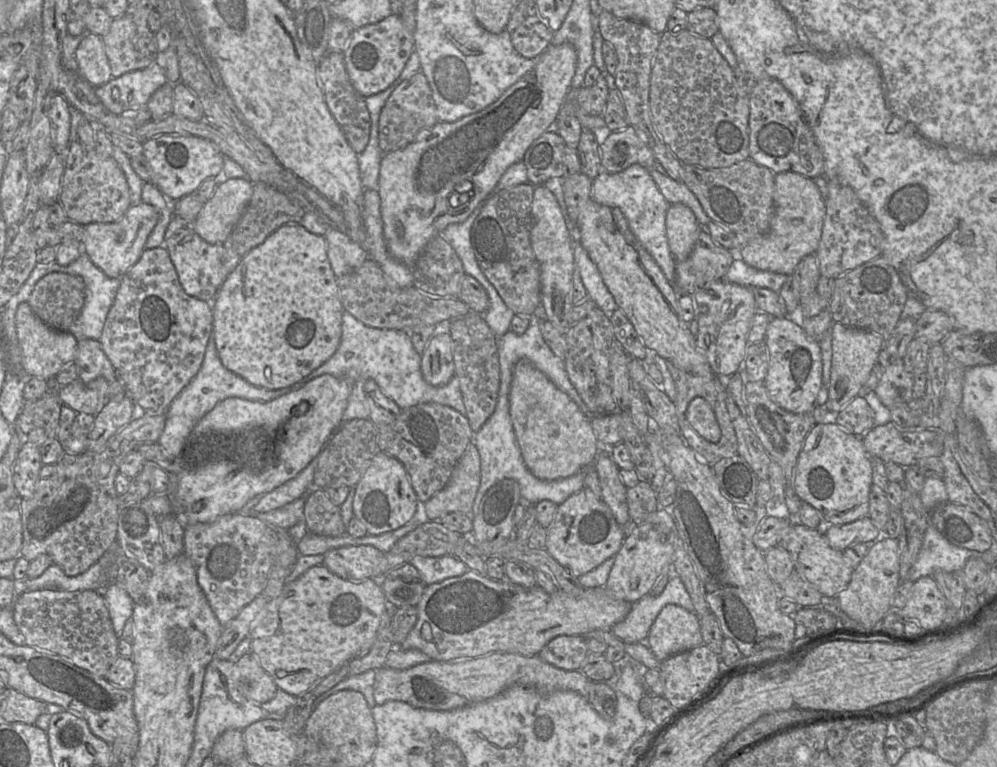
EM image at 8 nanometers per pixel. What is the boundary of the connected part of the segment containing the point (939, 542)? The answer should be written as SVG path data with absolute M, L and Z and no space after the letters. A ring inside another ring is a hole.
M930 524L917 560L908 573L908 581L915 582L921 577L933 576L938 571L961 572L967 561L979 554L951 544Z

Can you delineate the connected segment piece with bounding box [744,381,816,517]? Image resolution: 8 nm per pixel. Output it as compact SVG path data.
M764 381L747 382L744 385L744 402L755 435L771 459L776 461L783 470L785 504L790 515L794 517L797 515L802 503L794 490L794 470L804 440L816 425L812 410L802 414L795 414L779 407L771 400Z

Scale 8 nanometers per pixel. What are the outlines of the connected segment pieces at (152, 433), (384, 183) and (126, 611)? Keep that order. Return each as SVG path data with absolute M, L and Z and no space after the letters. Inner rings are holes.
M138 412L130 423L112 436L99 451L84 451L80 454L64 452L56 463L55 472L48 478L40 478L33 496L21 500L22 546L19 555L31 562L39 555L47 554L68 576L81 574L97 562L116 543L119 495L114 481L119 473L120 463L139 446L157 443L165 421L166 412Z
M549 44L539 55L535 67L510 86L494 103L456 122L438 122L429 129L422 129L404 148L383 155L378 193L384 239L392 257L413 267L424 247L434 236L440 235L450 224L464 222L482 201L487 201L505 171L511 165L521 162L529 146L554 126L566 94L571 88L576 63L577 54L571 44ZM467 192L469 202L461 205L458 194Z
M114 582L106 586L101 594L106 603L115 635L120 639L125 623L131 619L134 601L124 588Z

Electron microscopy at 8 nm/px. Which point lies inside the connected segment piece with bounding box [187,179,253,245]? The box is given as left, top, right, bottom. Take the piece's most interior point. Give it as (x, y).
(220, 214)

